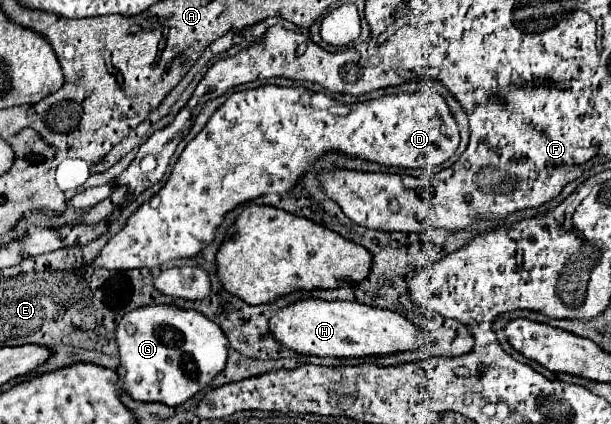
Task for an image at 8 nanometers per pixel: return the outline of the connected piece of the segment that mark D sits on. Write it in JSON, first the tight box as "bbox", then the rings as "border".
{"bbox":[93,85,459,269],"border":[[[265,85],[237,91],[213,113],[203,131],[191,143],[187,143],[173,167],[169,181],[159,191],[159,207],[153,209],[149,203],[141,205],[137,213],[131,215],[127,225],[109,239],[99,257],[93,261],[93,267],[153,269],[173,259],[193,257],[215,239],[217,227],[231,209],[261,195],[287,195],[309,171],[309,167],[333,151],[339,151],[345,157],[359,157],[389,167],[429,169],[451,159],[457,147],[459,127],[445,99],[433,91],[417,91],[413,95],[383,95],[373,101],[351,105],[341,105],[323,93],[313,93],[305,87]]]}

